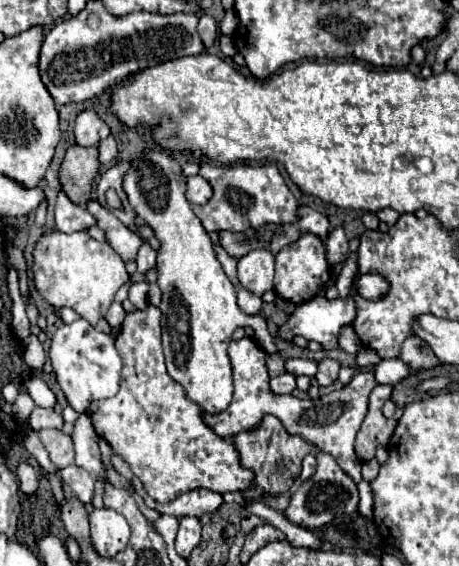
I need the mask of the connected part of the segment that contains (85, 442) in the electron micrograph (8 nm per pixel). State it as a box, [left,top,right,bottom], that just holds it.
[71,413,105,479]

